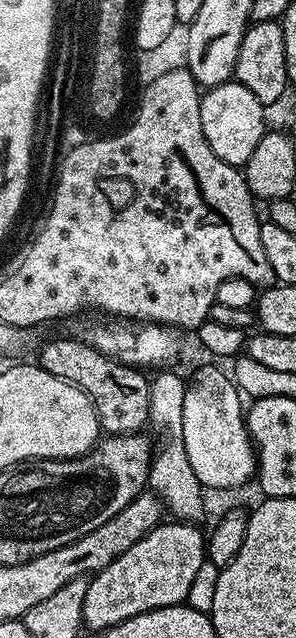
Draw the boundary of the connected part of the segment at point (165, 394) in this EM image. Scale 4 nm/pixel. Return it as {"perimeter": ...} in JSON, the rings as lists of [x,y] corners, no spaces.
{"perimeter":[[[162,369],[157,372],[158,376],[150,379],[150,423],[162,430],[166,438],[166,444],[153,452],[150,461],[150,482],[155,495],[162,500],[175,520],[197,524],[198,518],[205,516],[204,505],[202,504],[203,486],[197,480],[195,470],[182,444],[183,430],[183,406],[184,395],[187,387],[187,380],[181,379],[174,372],[174,369]]]}

